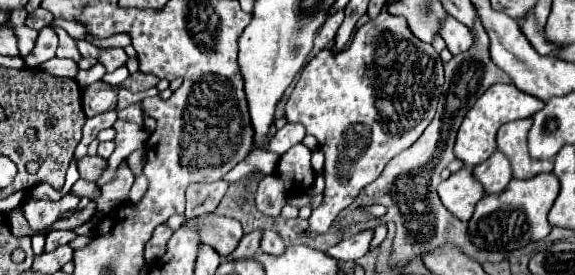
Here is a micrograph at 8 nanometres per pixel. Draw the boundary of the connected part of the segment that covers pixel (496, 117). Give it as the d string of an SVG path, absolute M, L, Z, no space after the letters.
M494 84L486 94L482 94L476 104L468 110L454 144L454 156L464 162L464 166L478 166L496 150L496 132L502 124L512 120L522 120L534 116L544 106L542 100L520 92L514 84Z

